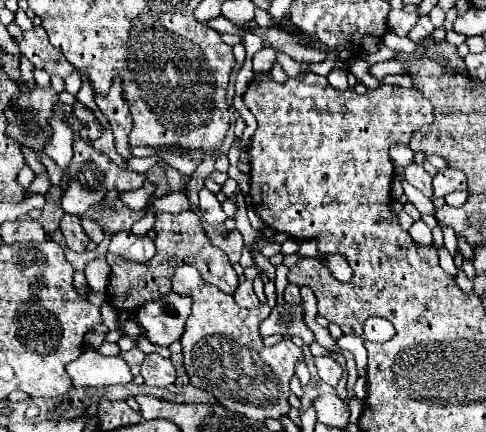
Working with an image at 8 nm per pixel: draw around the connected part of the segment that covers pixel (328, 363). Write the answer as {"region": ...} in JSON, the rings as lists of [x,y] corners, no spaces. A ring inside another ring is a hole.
{"region":[[[325,355],[325,357],[315,357],[315,365],[317,365],[317,371],[319,371],[319,377],[331,385],[333,389],[337,387],[341,375],[343,375],[343,369],[341,365],[331,357],[331,355]]]}

